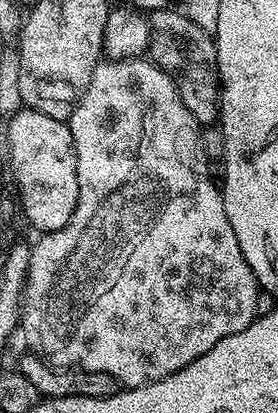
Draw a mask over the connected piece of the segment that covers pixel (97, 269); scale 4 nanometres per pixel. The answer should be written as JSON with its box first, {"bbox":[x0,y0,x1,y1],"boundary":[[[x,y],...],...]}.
{"bbox":[21,60,261,387],"boundary":[[[100,60],[99,66],[93,71],[93,79],[89,79],[89,87],[75,104],[69,124],[77,155],[77,211],[73,211],[73,219],[69,219],[65,227],[42,234],[38,238],[40,241],[31,245],[27,287],[23,290],[21,333],[39,348],[36,349],[38,356],[57,369],[101,371],[105,375],[113,375],[113,379],[117,379],[123,387],[148,385],[150,381],[160,381],[181,371],[181,367],[189,367],[193,359],[201,359],[201,355],[205,355],[209,347],[221,343],[221,339],[237,331],[245,331],[245,327],[249,327],[249,323],[257,316],[261,290],[255,282],[249,263],[245,263],[245,255],[241,255],[241,247],[237,243],[237,235],[233,235],[233,227],[229,227],[229,215],[225,215],[220,186],[216,182],[214,185],[207,174],[209,162],[201,149],[199,138],[201,125],[182,103],[178,89],[169,75],[159,69],[154,61]]]}

